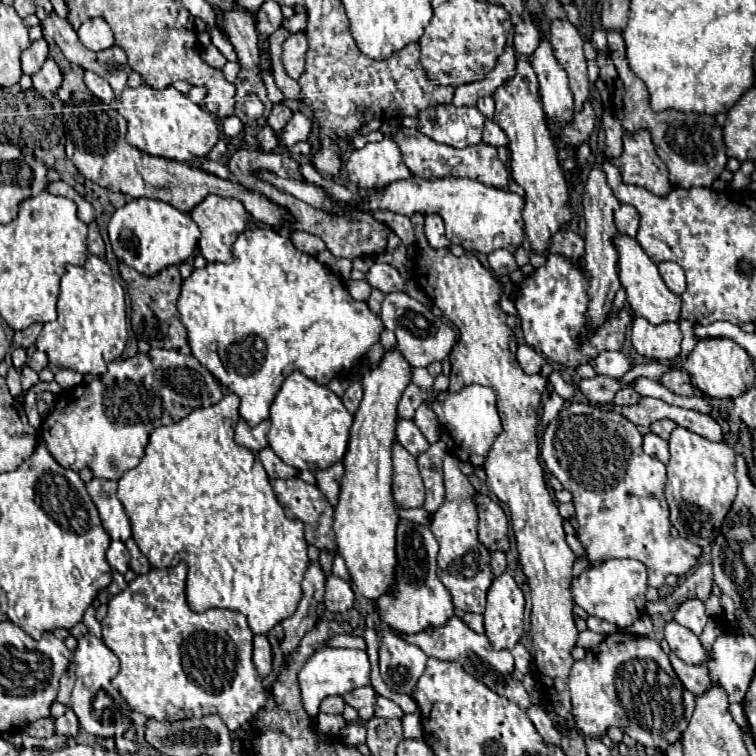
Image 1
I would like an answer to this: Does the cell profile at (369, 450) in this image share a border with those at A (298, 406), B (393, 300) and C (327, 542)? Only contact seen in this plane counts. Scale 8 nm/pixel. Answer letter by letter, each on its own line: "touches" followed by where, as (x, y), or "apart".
A: touches (349, 437)
B: touches (403, 356)
C: touches (334, 531)

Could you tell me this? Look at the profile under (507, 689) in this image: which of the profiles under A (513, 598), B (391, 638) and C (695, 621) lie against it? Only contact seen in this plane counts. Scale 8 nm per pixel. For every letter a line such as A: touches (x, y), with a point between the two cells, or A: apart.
A: touches (492, 644)
B: touches (414, 644)
C: apart

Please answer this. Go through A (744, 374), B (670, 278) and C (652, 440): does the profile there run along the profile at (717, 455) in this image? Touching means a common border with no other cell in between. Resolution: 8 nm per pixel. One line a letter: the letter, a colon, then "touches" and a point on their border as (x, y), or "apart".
A: apart
B: apart
C: touches (668, 452)

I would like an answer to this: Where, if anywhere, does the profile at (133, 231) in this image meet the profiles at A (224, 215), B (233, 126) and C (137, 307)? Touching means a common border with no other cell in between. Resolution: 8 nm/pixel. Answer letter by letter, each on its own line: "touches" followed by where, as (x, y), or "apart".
A: touches (198, 228)
B: apart
C: touches (144, 274)

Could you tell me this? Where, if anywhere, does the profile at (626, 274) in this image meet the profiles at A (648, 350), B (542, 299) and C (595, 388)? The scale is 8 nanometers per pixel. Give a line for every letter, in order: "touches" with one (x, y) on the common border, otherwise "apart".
A: touches (652, 322)
B: touches (630, 308)
C: apart

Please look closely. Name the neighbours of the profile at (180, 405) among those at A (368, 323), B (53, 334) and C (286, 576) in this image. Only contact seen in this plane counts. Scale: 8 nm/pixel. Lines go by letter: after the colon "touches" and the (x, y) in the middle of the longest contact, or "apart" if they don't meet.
A: touches (197, 359)
B: touches (105, 372)
C: touches (161, 426)

